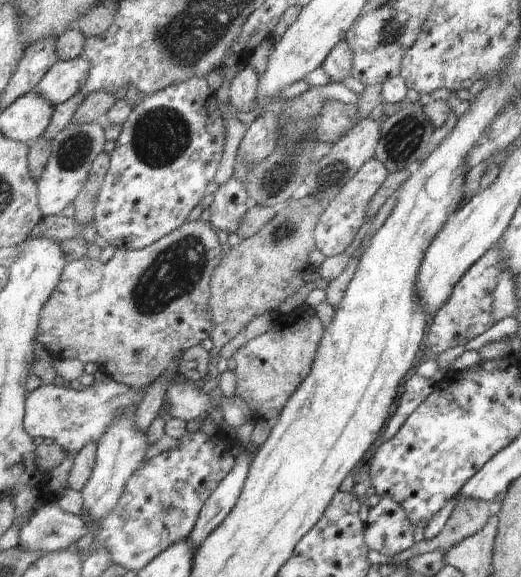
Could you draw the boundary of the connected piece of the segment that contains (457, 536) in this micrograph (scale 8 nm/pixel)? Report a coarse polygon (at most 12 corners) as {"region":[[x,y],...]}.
{"region":[[459,502],[433,539],[395,557],[407,561],[434,549],[446,552],[480,532],[489,502]]}

